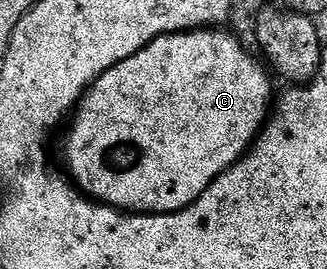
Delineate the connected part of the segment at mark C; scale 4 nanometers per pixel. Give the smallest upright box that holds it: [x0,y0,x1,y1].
[66,27,273,213]

